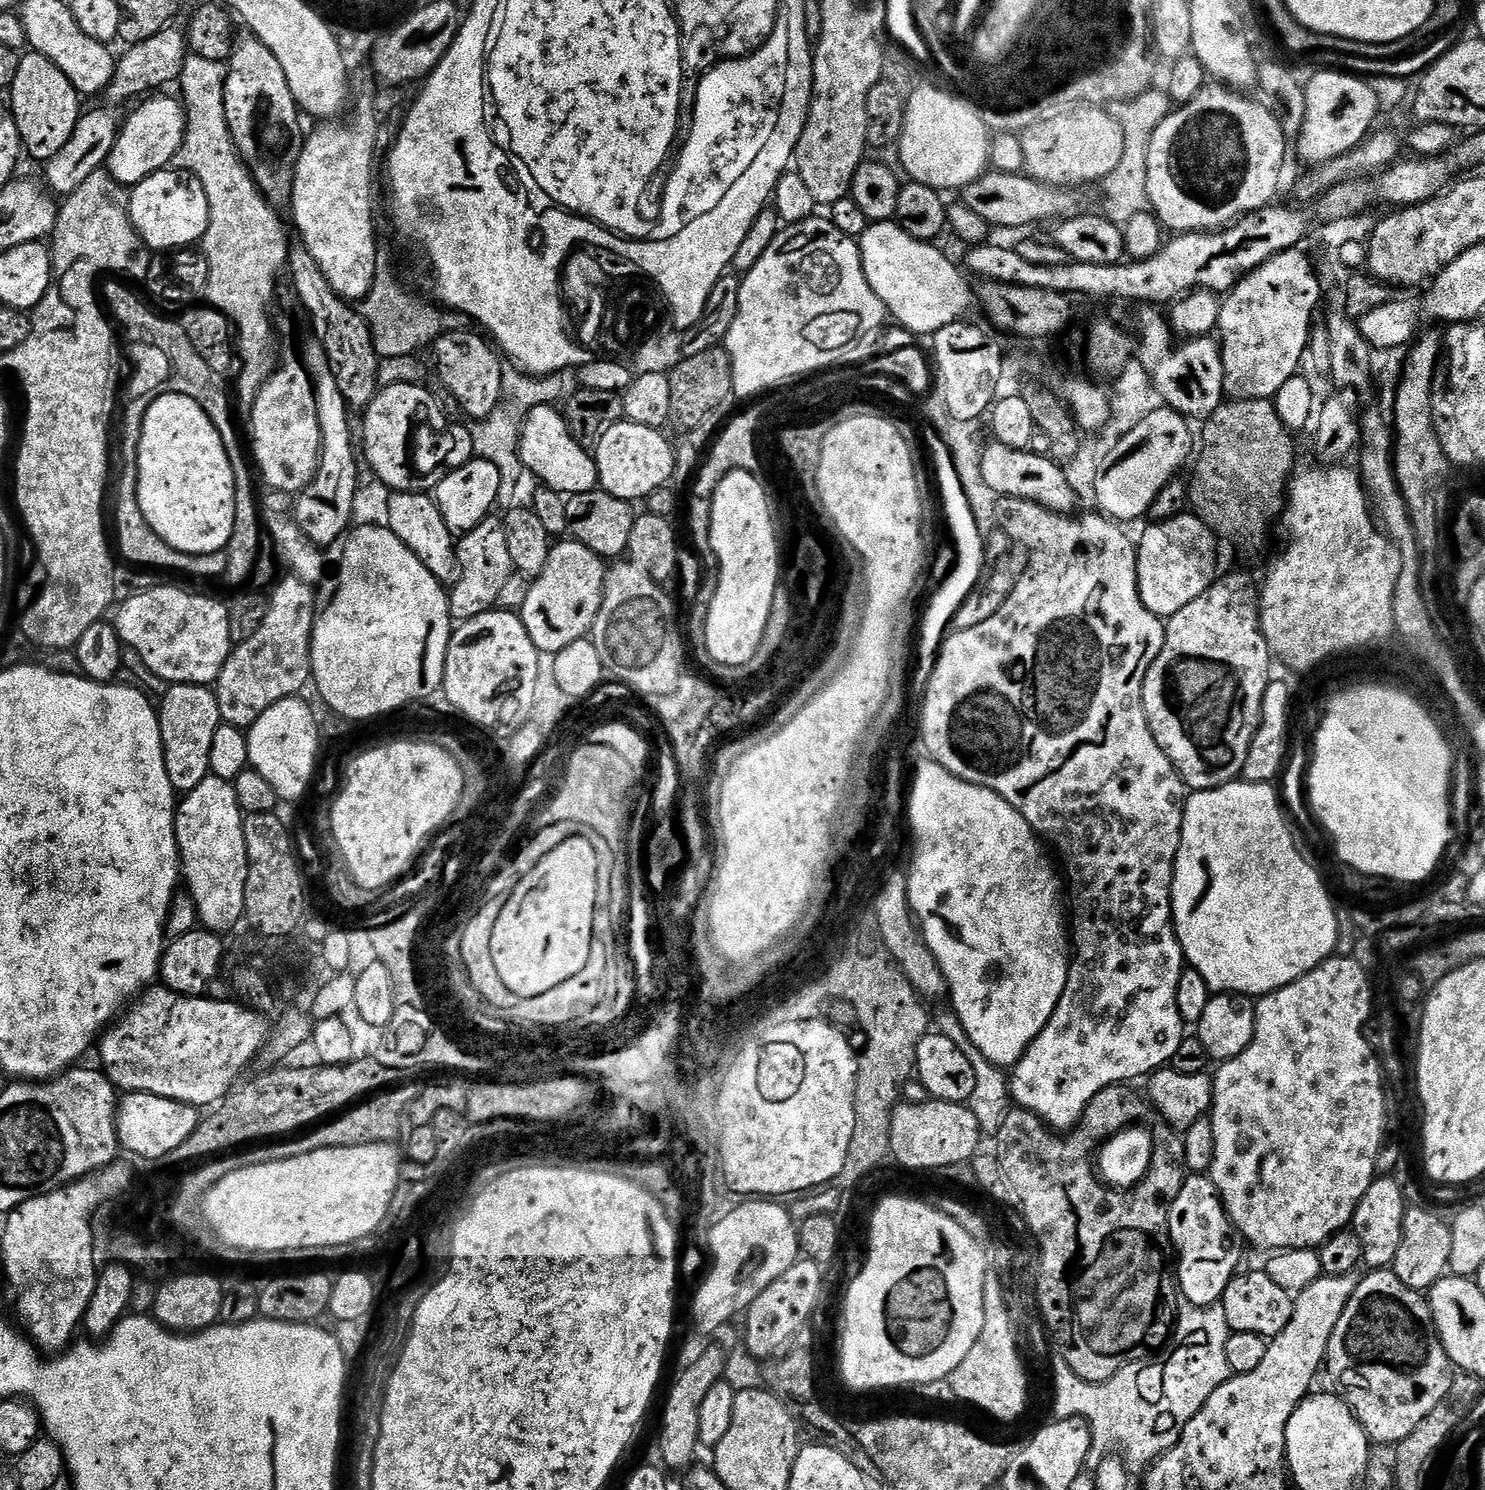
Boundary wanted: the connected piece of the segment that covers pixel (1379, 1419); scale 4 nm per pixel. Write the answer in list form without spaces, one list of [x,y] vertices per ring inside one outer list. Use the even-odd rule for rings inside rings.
[[[1391,1270],[1367,1274],[1346,1302],[1338,1326],[1334,1326],[1326,1372],[1341,1388],[1344,1403],[1356,1415],[1369,1441],[1396,1446],[1422,1414],[1439,1409],[1449,1399],[1454,1365],[1436,1334],[1427,1299],[1403,1284]],[[1396,1388],[1400,1388],[1400,1400],[1396,1400]]]

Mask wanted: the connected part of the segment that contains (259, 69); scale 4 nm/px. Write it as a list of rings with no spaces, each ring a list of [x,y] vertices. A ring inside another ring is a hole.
[[[251,34],[235,37],[232,54],[226,61],[227,76],[225,78],[226,122],[230,126],[232,141],[241,156],[250,165],[252,177],[260,187],[261,194],[268,199],[269,204],[277,210],[287,209],[292,203],[292,187],[296,163],[300,157],[298,139],[302,113],[296,107],[294,94],[290,94],[290,82],[286,82],[286,70],[282,70],[282,62],[274,58],[274,54]]]

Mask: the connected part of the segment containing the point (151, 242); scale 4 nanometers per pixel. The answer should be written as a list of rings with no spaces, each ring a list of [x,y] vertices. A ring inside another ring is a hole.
[[[165,170],[156,172],[131,189],[128,198],[128,213],[132,216],[132,225],[148,245],[149,249],[157,253],[170,252],[173,248],[196,246],[203,241],[208,229],[210,206],[206,202],[206,190],[202,190],[202,182],[194,178],[194,174],[183,170]]]

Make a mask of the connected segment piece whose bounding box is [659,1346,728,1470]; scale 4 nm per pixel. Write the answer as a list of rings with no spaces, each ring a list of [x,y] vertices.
[[[705,1347],[704,1353],[692,1366],[679,1370],[678,1378],[672,1384],[668,1397],[664,1400],[664,1413],[660,1416],[660,1460],[665,1469],[693,1467],[696,1448],[701,1447],[698,1438],[698,1413],[702,1410],[702,1401],[711,1387],[725,1379],[728,1353],[724,1348]]]

